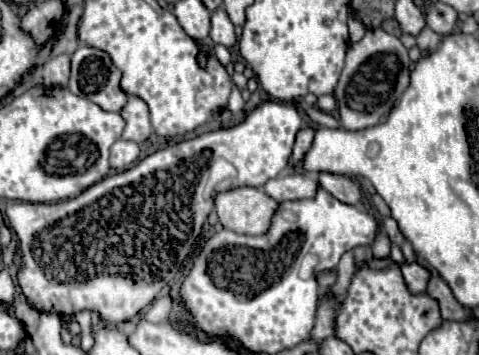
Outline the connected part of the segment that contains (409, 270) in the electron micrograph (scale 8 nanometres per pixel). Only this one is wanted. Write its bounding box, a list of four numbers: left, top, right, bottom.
[401,264,429,294]

